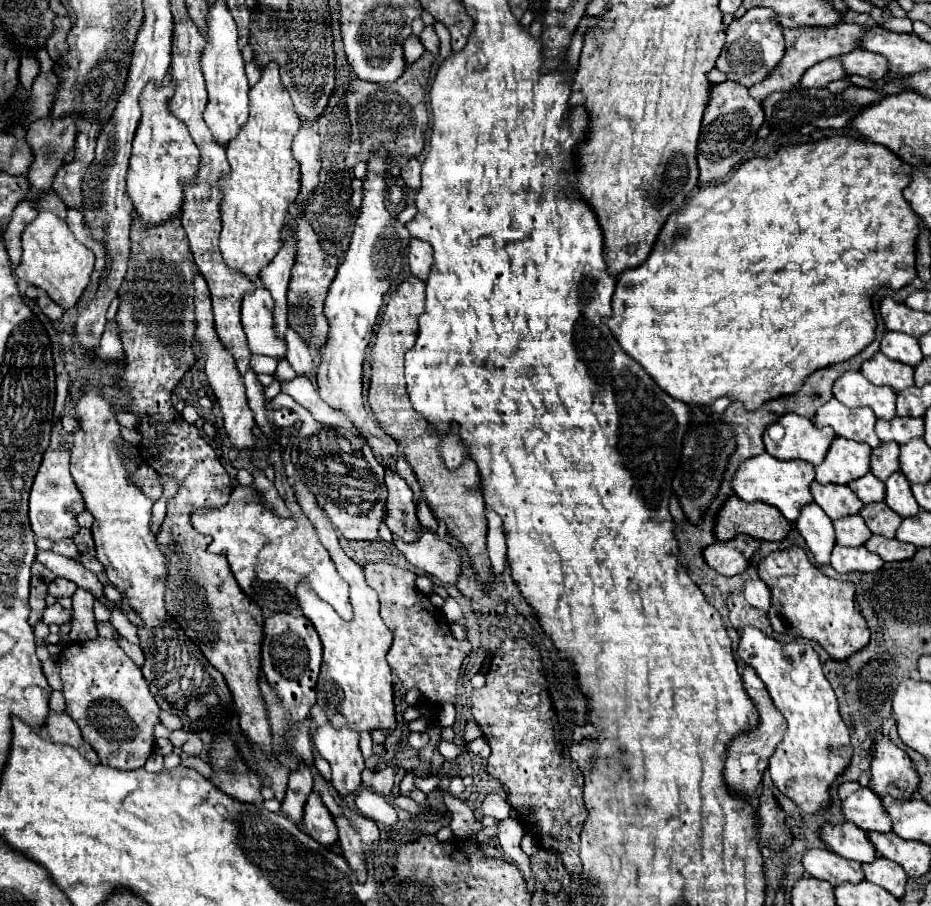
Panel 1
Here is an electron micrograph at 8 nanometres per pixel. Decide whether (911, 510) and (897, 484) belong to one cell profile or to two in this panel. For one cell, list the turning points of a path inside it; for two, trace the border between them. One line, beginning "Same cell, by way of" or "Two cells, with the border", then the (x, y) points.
Same cell, by way of (898, 498)

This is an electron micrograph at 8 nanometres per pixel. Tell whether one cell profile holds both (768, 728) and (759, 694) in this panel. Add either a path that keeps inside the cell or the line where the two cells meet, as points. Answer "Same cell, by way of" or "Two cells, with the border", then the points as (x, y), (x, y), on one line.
Same cell, by way of (763, 711)

